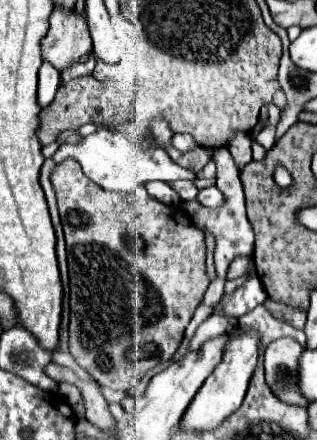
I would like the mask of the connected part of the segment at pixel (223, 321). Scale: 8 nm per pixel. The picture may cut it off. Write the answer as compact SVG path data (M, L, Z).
M212 315L204 321L204 325L200 325L194 333L194 337L190 339L190 345L188 345L188 351L198 351L200 345L210 339L210 337L216 337L216 335L222 335L222 333L232 333L236 331L238 327L238 321L232 319L232 317L224 317L224 315Z

